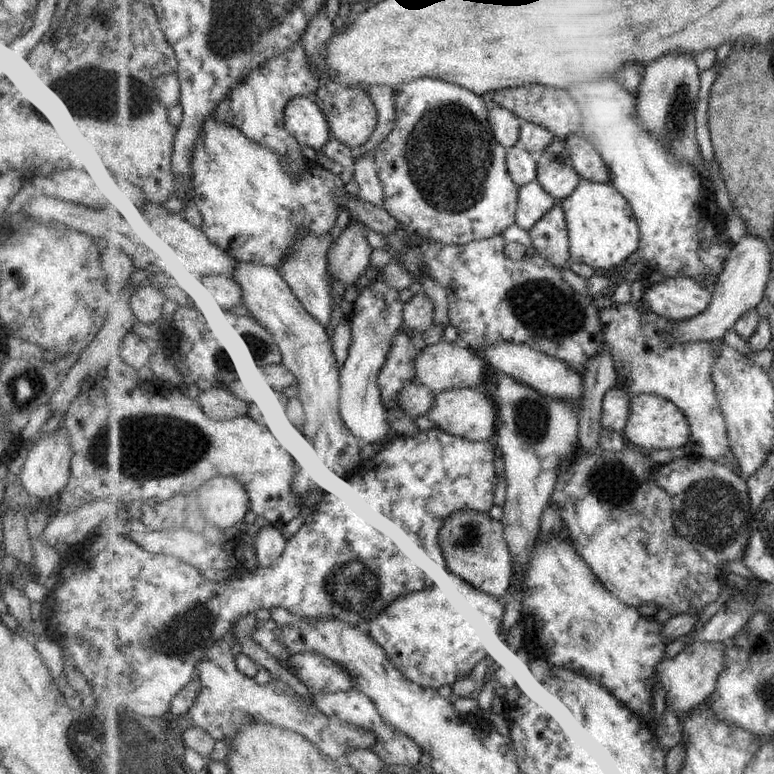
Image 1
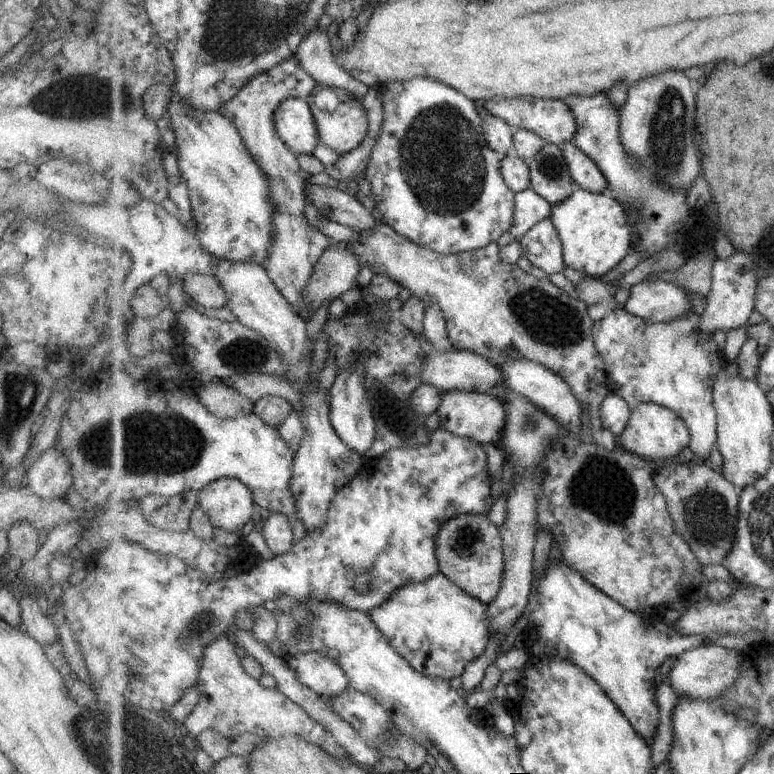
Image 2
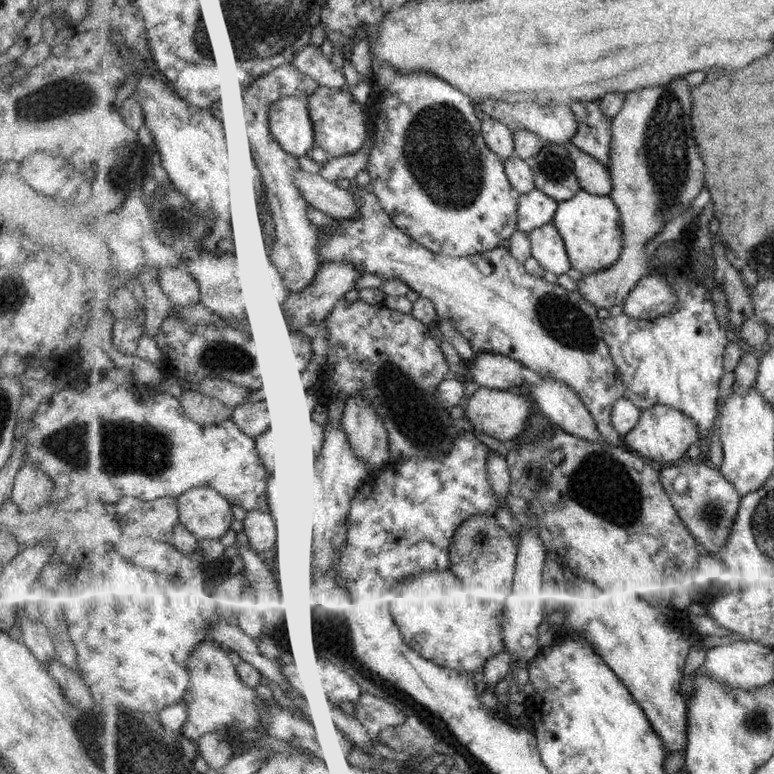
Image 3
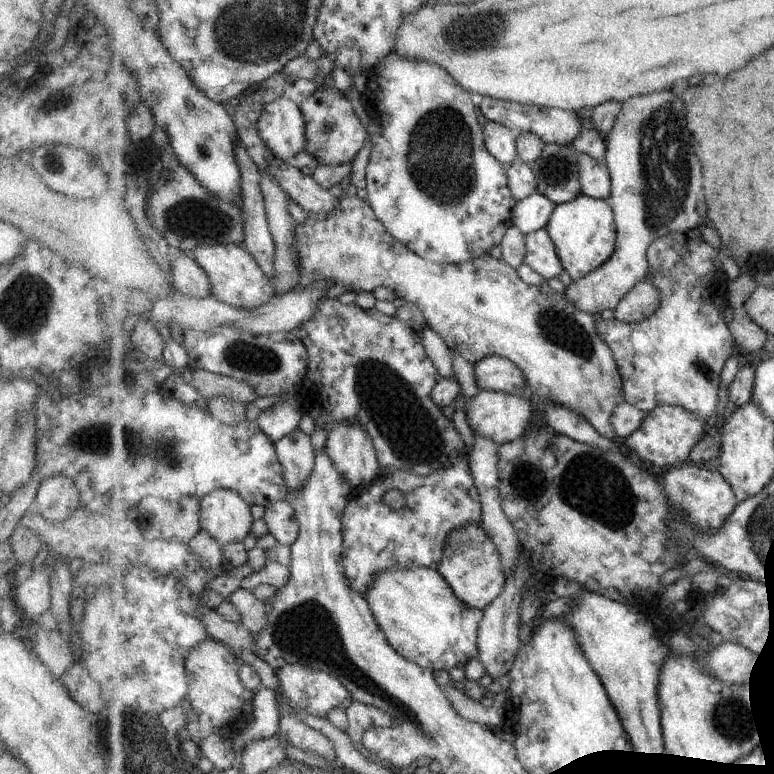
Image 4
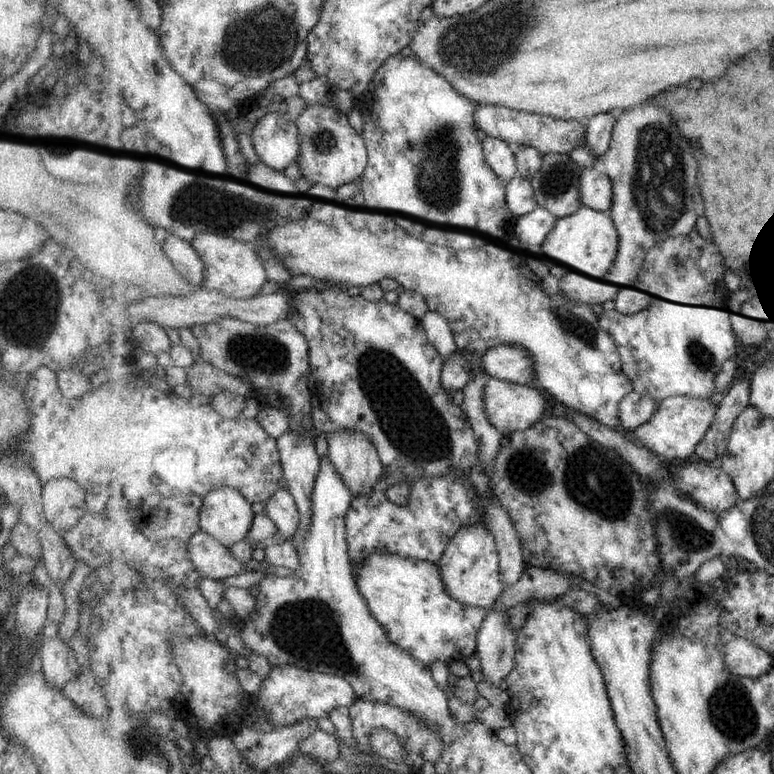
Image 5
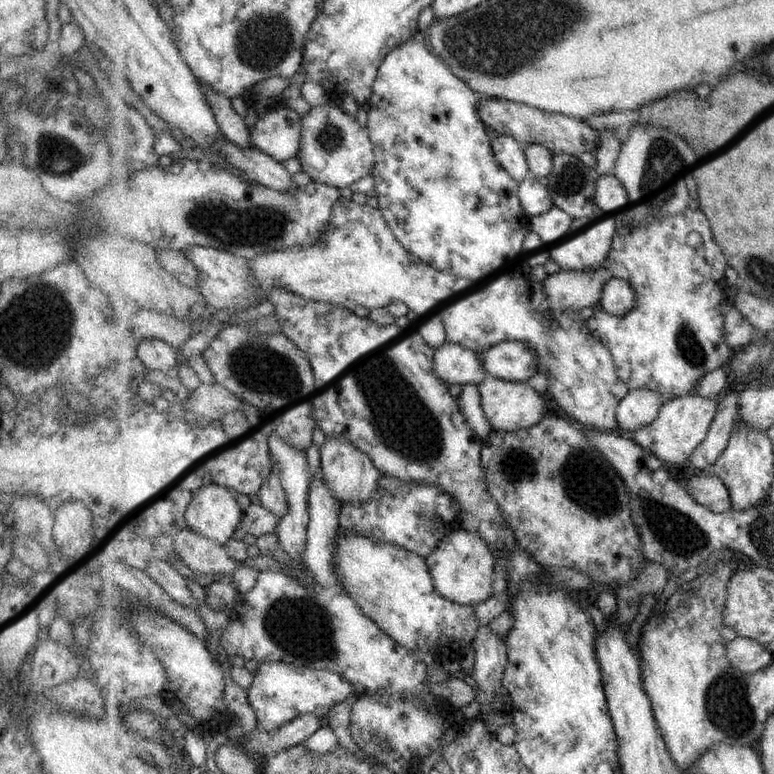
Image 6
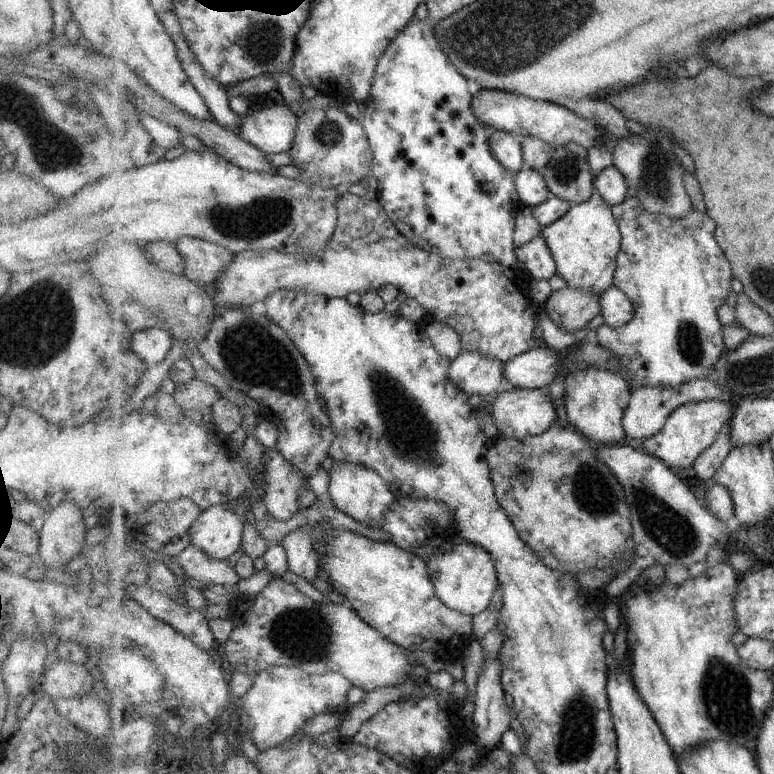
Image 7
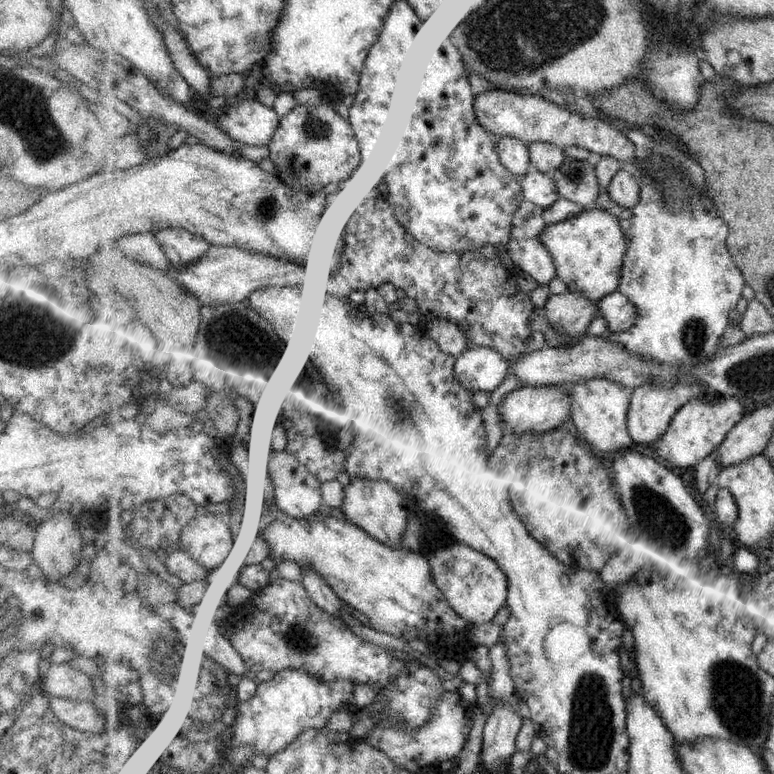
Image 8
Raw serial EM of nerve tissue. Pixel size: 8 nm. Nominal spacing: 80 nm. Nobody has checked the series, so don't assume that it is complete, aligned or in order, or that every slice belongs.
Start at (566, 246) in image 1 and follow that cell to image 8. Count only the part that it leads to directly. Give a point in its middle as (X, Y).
(531, 256)

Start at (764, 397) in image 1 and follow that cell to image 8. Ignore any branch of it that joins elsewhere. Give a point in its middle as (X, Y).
(761, 497)

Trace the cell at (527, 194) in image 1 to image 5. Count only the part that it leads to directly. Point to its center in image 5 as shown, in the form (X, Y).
(534, 228)

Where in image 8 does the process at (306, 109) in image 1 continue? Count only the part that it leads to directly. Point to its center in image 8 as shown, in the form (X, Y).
(249, 122)

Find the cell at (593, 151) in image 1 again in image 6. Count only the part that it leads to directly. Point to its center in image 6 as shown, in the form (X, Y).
(612, 197)

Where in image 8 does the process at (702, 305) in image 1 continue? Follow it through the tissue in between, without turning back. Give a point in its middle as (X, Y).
(620, 313)

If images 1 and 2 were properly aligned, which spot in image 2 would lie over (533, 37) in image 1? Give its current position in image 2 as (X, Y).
(525, 44)

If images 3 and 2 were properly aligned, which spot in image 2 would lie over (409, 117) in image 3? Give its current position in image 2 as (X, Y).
(409, 118)

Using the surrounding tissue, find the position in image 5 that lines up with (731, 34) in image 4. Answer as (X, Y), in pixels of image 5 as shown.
(730, 37)

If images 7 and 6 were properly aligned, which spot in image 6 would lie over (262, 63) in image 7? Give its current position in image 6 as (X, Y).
(264, 67)

